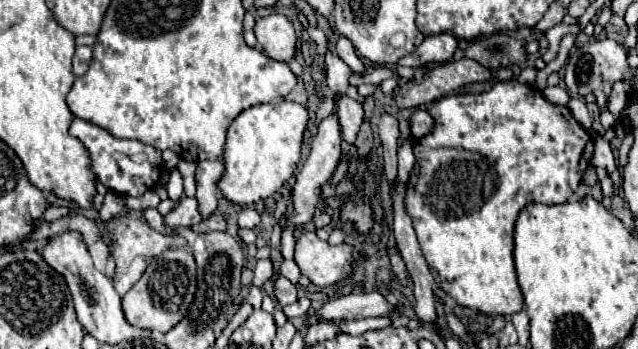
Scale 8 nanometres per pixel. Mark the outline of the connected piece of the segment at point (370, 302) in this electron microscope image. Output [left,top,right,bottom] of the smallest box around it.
[309,290,397,324]

